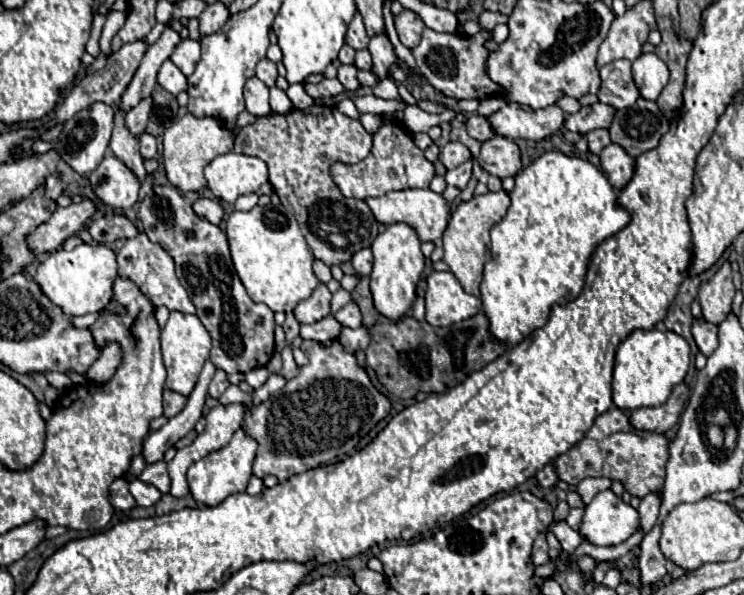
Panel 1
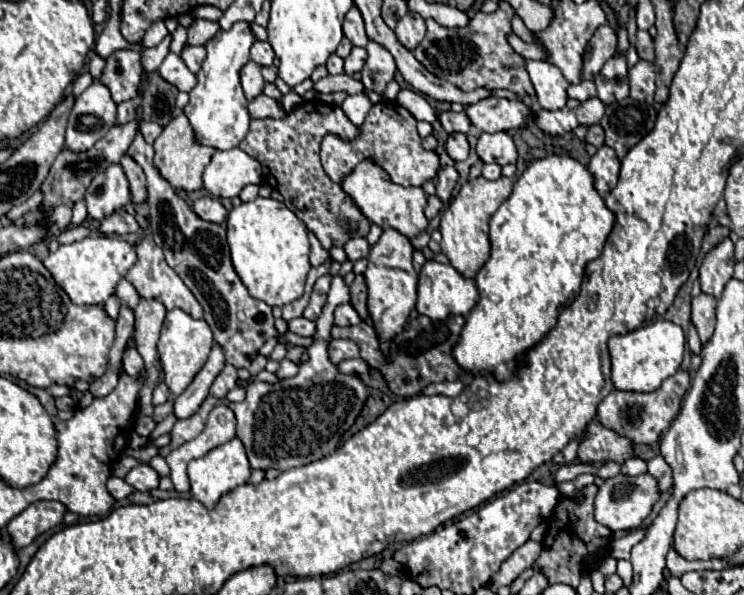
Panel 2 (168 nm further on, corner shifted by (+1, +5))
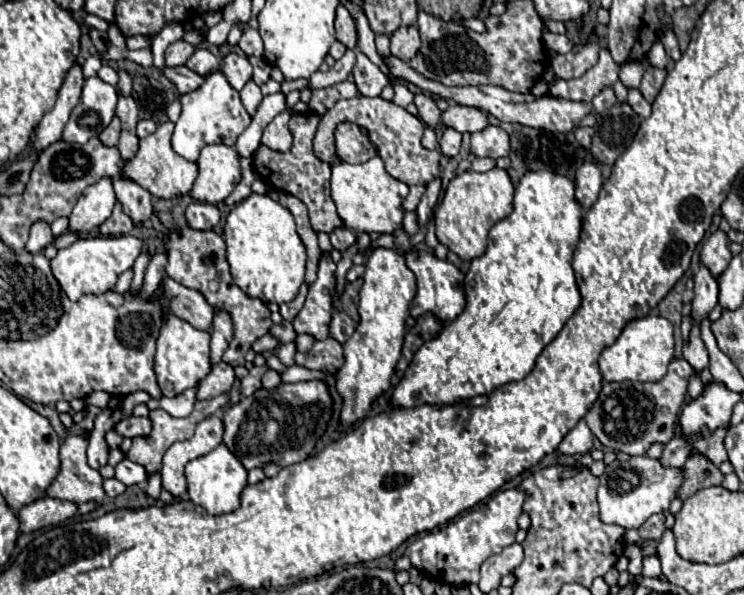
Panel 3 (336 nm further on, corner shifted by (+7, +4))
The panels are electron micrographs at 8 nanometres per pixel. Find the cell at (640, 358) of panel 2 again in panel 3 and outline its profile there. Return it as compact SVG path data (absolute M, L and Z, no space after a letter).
M647 315L625 325L619 339L599 357L601 375L605 381L659 381L669 361L673 359L673 325L661 315Z

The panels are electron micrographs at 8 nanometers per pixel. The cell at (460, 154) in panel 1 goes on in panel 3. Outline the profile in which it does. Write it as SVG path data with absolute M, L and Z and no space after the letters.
M451 127L445 129L441 135L441 141L439 141L439 147L441 147L443 155L455 157L459 153L459 147L461 147L461 133L451 129Z

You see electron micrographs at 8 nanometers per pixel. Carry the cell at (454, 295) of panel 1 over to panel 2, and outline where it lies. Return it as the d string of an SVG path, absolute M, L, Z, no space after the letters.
M435 260L425 262L419 274L419 298L417 298L419 314L443 322L449 316L467 316L477 302L479 302L479 292L473 280L463 278L451 264L439 264Z

